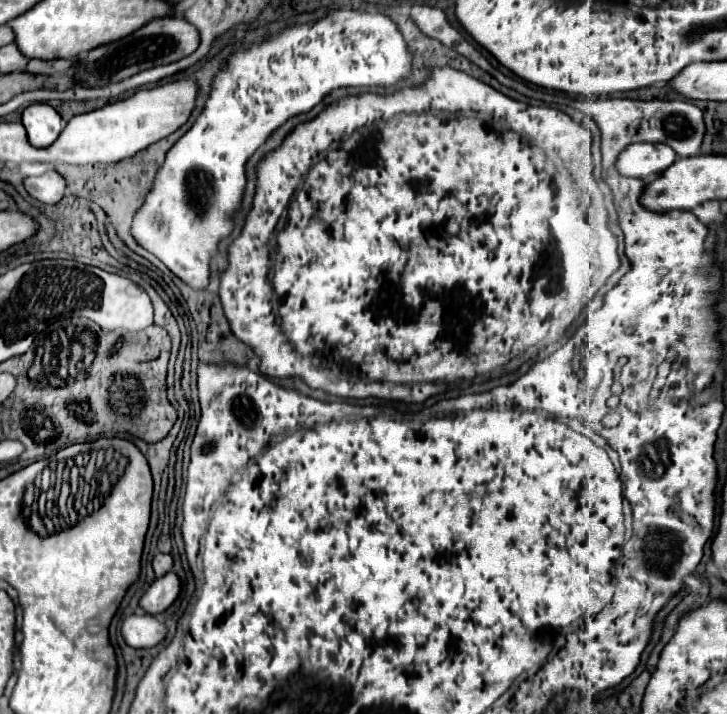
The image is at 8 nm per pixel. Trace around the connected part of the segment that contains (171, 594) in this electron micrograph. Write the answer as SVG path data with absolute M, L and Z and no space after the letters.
M167 572L165 576L157 578L151 584L151 588L141 598L141 606L149 614L161 614L161 612L165 612L177 600L179 592L181 592L179 576L175 572Z

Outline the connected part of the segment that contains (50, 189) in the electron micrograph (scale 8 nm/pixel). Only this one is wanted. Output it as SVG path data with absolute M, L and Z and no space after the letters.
M47 170L41 176L25 178L25 190L43 204L55 204L65 196L65 178L55 170Z

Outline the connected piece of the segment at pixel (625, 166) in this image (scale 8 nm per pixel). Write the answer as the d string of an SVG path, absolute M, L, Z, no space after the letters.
M629 144L617 158L617 170L623 176L649 180L663 174L677 154L667 144Z

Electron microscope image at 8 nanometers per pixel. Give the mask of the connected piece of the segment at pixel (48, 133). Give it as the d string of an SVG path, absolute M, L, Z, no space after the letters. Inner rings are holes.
M31 104L23 110L23 126L33 146L45 148L57 140L63 130L61 116L49 104ZM41 106L41 108L39 108Z

